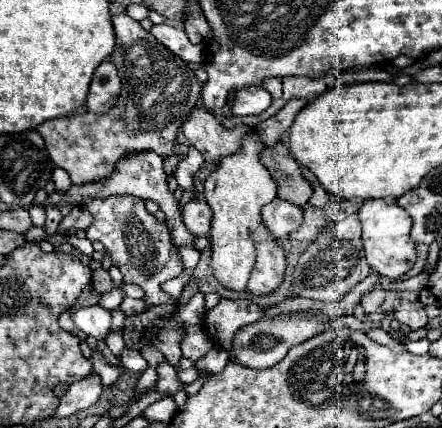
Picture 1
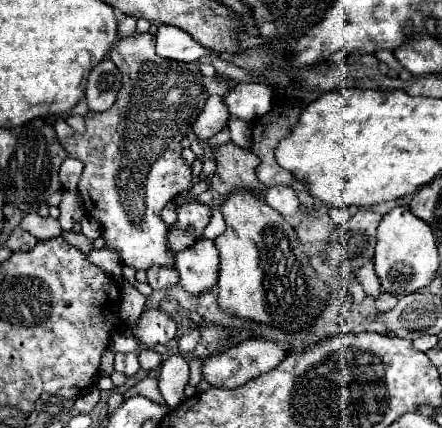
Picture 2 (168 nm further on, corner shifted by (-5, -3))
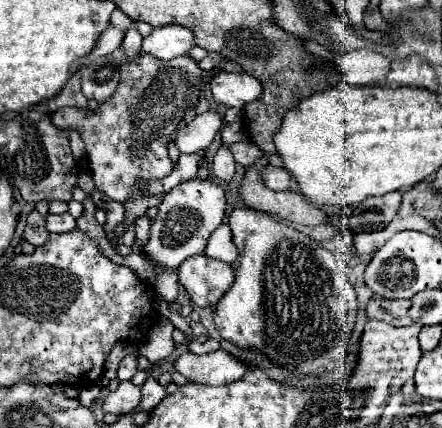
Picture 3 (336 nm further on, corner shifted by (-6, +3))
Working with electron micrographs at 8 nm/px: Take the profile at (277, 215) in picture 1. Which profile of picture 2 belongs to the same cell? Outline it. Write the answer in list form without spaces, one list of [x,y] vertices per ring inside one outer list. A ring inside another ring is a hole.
[[[272,186],[266,190],[264,200],[268,206],[272,206],[274,210],[278,210],[280,214],[284,214],[286,218],[298,212],[298,196],[294,194],[294,190],[290,186]]]

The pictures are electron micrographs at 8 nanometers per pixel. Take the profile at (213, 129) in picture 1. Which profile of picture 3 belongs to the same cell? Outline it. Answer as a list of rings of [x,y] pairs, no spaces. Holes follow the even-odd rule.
[[[263,158],[245,170],[245,176],[239,186],[239,196],[245,206],[253,210],[277,214],[283,220],[305,224],[305,226],[319,226],[327,220],[327,214],[321,208],[307,204],[307,200],[301,194],[289,190],[287,192],[269,190],[263,184],[263,176],[261,176],[261,170],[267,166],[269,162]]]

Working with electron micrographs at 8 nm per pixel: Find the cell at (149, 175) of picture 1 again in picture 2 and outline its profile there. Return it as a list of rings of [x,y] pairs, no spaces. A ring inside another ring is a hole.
[[[198,240],[190,250],[176,254],[176,270],[180,272],[180,286],[190,296],[208,292],[218,282],[218,250],[212,240]]]

